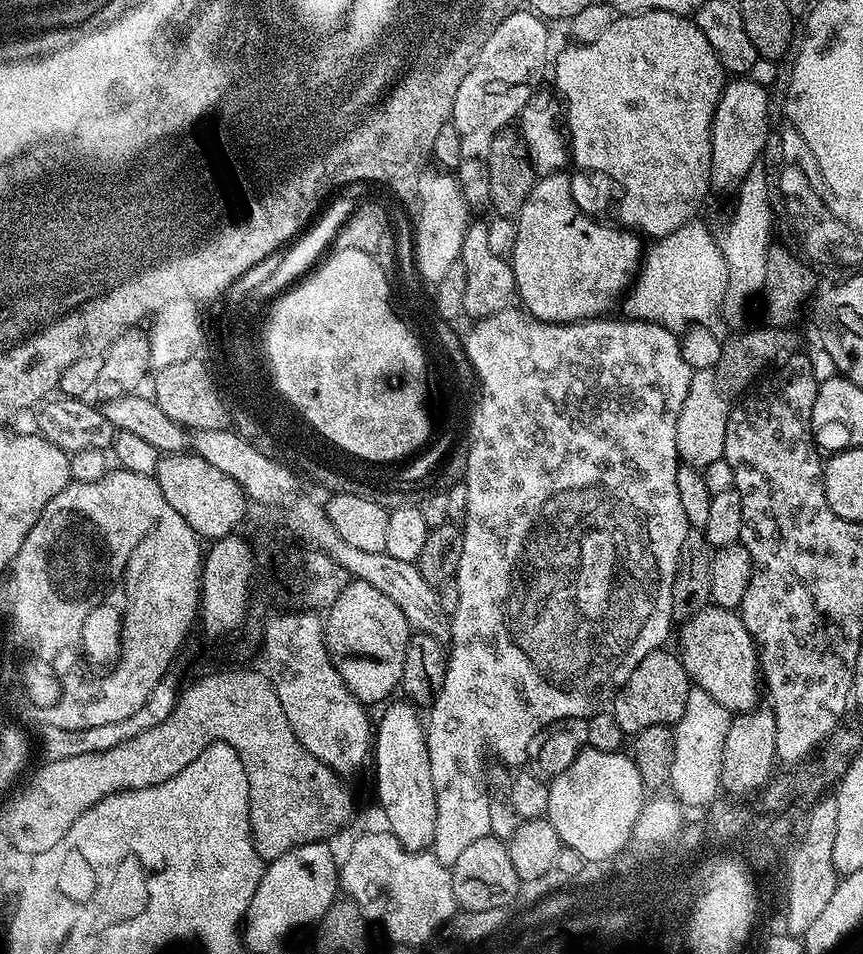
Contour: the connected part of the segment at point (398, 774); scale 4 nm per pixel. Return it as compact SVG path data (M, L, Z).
M393 699L383 709L380 724L378 720L374 728L376 796L388 819L387 827L397 836L398 842L410 851L422 852L432 847L436 821L434 778L430 778L430 754L424 741L426 724L421 713L420 716L416 713L419 712L417 705L399 699Z

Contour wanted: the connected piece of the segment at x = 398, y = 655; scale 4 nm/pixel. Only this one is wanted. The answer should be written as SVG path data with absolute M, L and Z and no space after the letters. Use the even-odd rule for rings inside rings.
M355 578L349 579L336 601L327 605L327 612L328 616L323 617L324 641L338 674L342 674L342 682L346 682L361 704L383 705L393 695L391 692L400 688L410 635L405 615L370 582Z

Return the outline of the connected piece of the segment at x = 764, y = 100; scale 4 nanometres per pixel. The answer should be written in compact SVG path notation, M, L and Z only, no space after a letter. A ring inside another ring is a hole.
M732 78L725 83L724 93L712 119L712 188L735 189L750 174L768 144L768 92L752 78Z

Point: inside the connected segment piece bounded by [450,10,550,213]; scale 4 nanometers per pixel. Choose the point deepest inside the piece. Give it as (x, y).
(508, 75)

